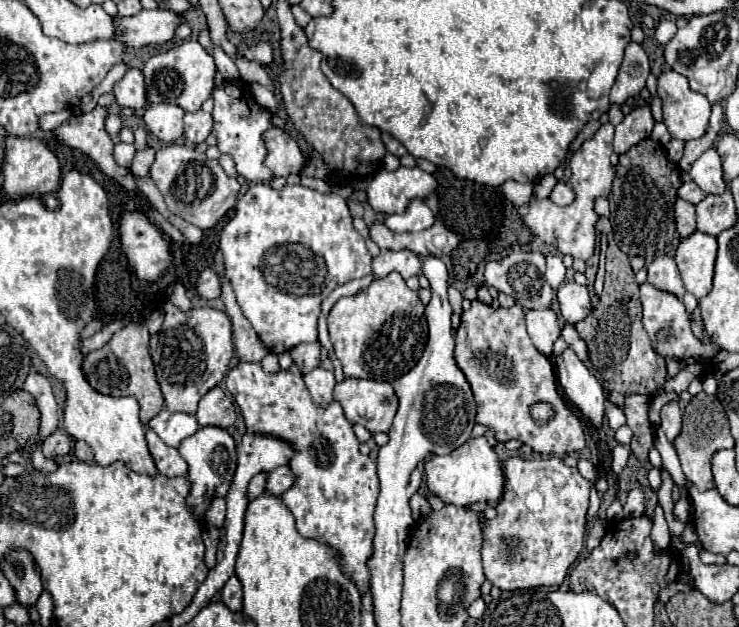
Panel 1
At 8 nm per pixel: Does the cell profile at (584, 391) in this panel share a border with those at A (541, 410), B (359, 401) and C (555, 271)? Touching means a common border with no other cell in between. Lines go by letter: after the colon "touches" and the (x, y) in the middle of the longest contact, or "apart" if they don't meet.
A: apart
B: apart
C: apart

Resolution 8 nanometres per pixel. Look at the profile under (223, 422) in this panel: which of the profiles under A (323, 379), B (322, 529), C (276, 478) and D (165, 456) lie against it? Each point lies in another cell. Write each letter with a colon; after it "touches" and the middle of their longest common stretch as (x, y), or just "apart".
A: apart
B: touches (232, 401)
C: apart
D: apart

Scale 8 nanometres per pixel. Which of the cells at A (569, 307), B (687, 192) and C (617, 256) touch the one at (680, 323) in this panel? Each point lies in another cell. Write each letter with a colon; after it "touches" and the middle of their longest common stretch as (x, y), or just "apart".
A: apart
B: apart
C: touches (645, 329)

